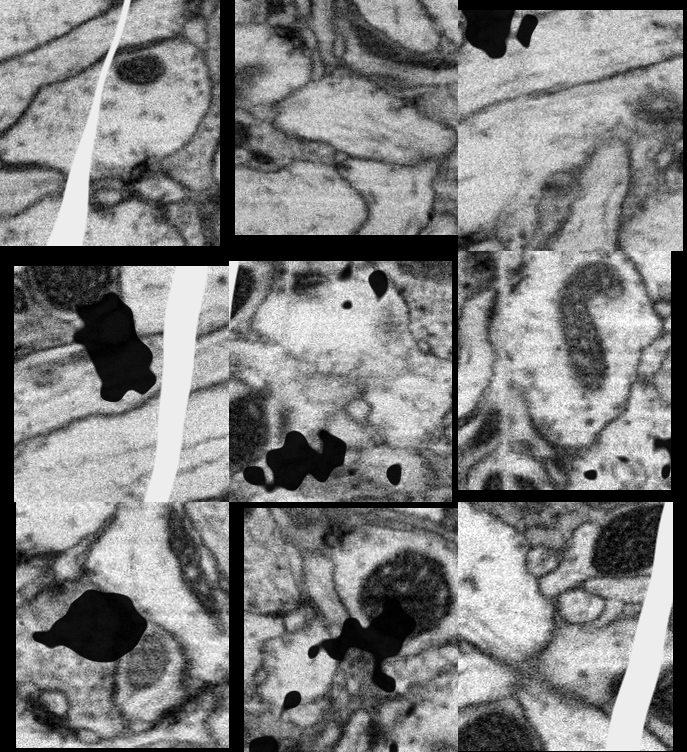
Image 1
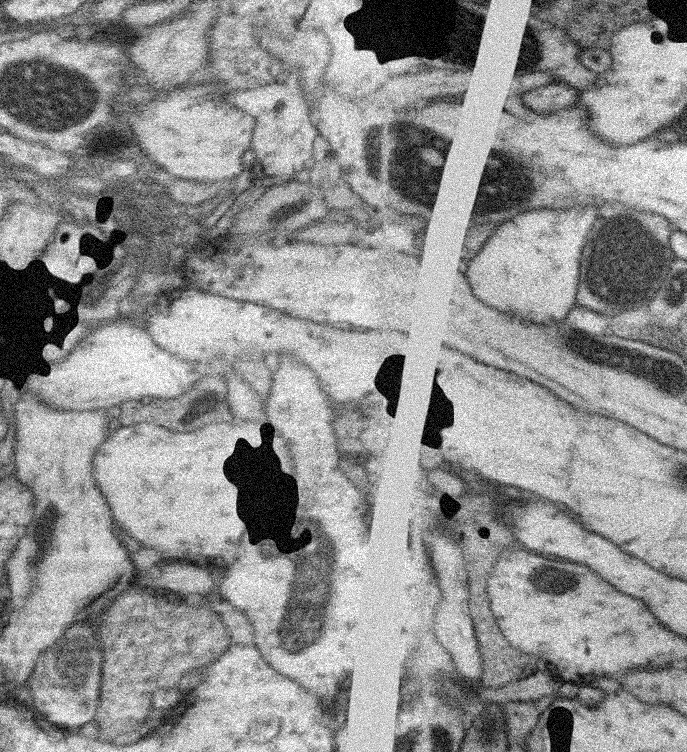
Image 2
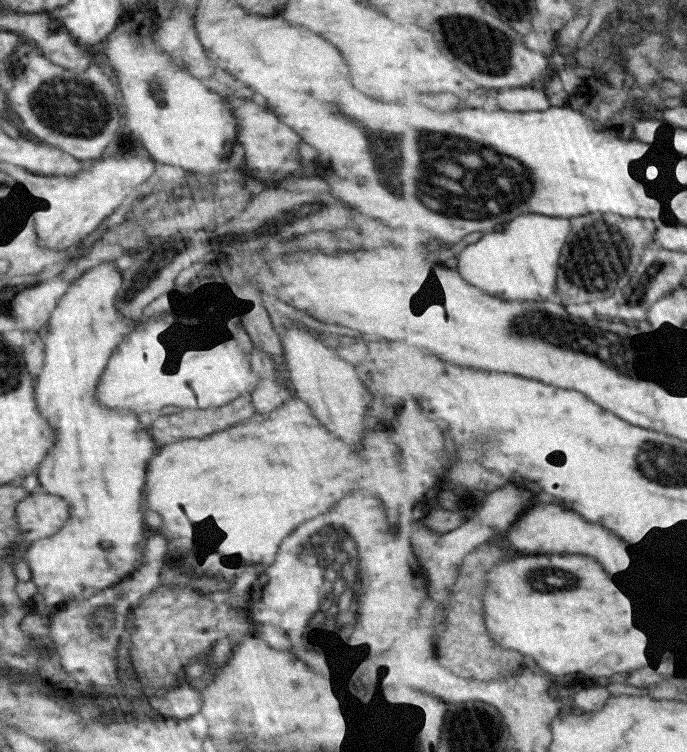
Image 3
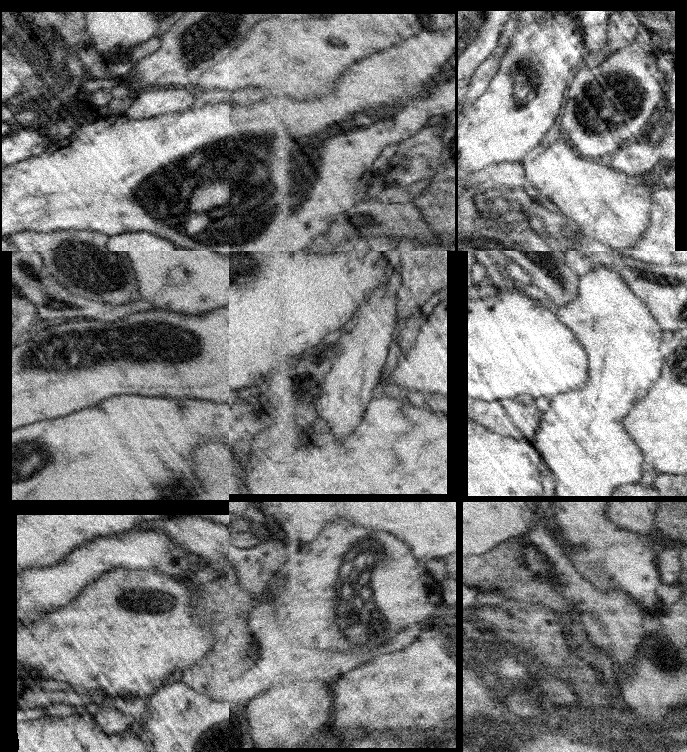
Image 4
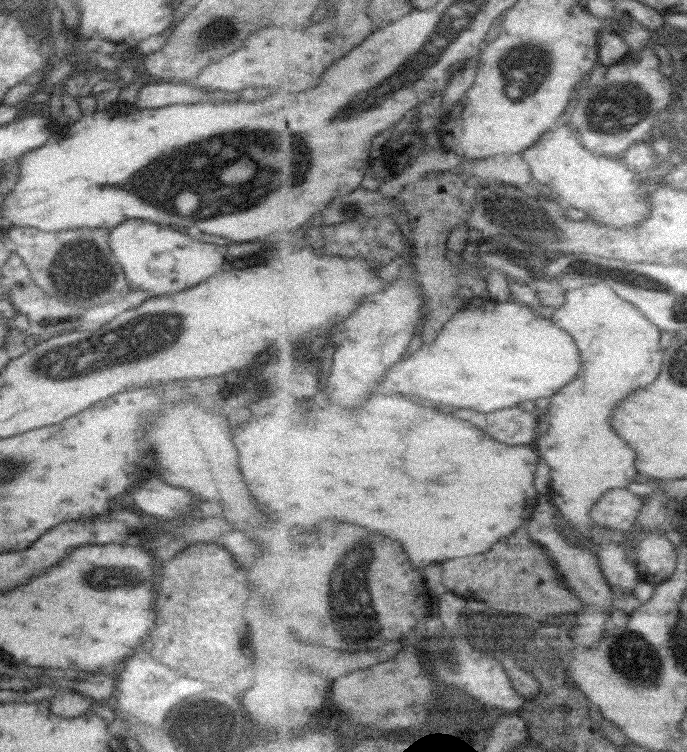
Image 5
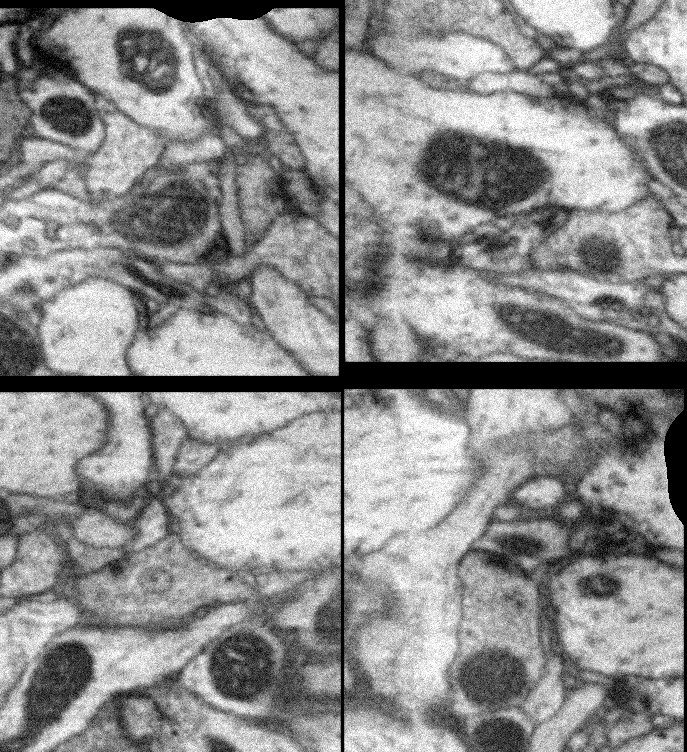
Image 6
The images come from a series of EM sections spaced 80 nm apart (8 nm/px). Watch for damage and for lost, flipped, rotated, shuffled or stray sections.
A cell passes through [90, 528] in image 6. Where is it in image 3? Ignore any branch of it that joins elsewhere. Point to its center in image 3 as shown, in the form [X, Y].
[38, 516]

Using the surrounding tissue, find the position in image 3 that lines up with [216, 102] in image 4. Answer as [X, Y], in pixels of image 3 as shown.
[472, 107]

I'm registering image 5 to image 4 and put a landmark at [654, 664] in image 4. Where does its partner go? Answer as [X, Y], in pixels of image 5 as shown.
[625, 664]

